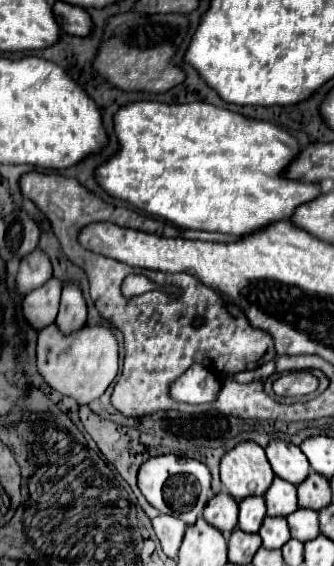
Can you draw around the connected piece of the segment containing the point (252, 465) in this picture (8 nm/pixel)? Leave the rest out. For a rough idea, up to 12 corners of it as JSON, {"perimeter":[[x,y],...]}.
{"perimeter":[[241,441],[221,457],[223,489],[263,495],[273,477],[265,451]]}

